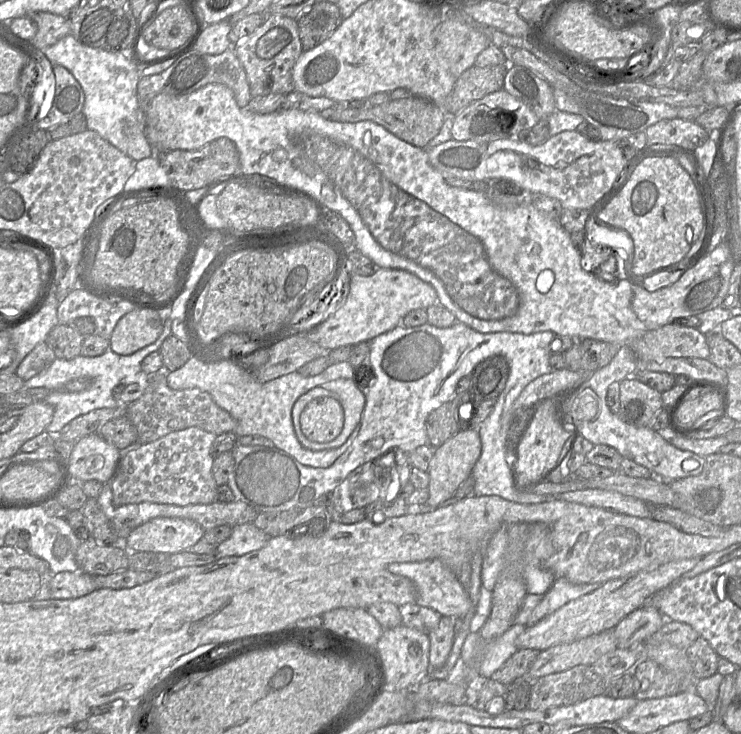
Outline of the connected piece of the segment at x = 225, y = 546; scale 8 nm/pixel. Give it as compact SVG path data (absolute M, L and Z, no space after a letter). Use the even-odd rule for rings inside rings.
M244 523L232 527L231 536L216 548L215 559L242 556L261 549L269 537L253 523Z

